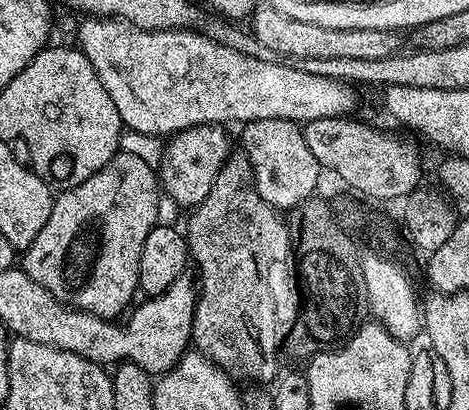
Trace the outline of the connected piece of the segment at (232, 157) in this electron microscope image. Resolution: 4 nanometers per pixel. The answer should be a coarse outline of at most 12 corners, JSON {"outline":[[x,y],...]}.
{"outline":[[230,152],[190,213],[192,344],[238,382],[272,382],[269,286],[282,214]]}

